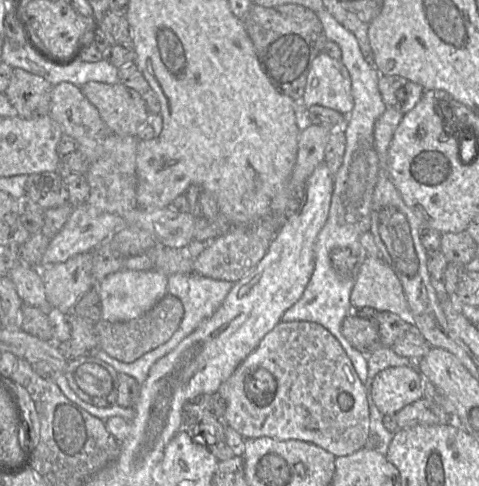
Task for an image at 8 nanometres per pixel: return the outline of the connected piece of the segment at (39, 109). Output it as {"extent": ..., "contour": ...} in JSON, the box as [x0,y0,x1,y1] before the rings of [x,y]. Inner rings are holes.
{"extent":[5,68,53,119],"contour":[[[13,68],[5,96],[24,119],[50,114],[53,85],[43,77]]]}

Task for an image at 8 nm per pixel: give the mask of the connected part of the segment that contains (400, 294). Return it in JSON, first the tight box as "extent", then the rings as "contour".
{"extent":[350,256,410,319],"contour":[[[364,256],[350,296],[353,308],[370,307],[410,319],[402,284],[391,267],[379,256]]]}

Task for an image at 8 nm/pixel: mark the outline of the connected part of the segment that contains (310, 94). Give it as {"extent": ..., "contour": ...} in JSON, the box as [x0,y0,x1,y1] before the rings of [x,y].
{"extent":[302,51,353,118],"contour":[[[322,51],[312,62],[302,103],[324,106],[346,118],[353,109],[351,78],[344,64]]]}

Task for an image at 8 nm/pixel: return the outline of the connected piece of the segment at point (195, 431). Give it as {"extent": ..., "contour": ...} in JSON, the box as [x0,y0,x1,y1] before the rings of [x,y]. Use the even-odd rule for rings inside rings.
{"extent":[182,392,235,461],"contour":[[[217,392],[191,399],[182,408],[182,429],[188,431],[195,442],[205,445],[219,461],[235,456],[226,443],[227,426],[222,421],[225,410],[226,402]]]}

